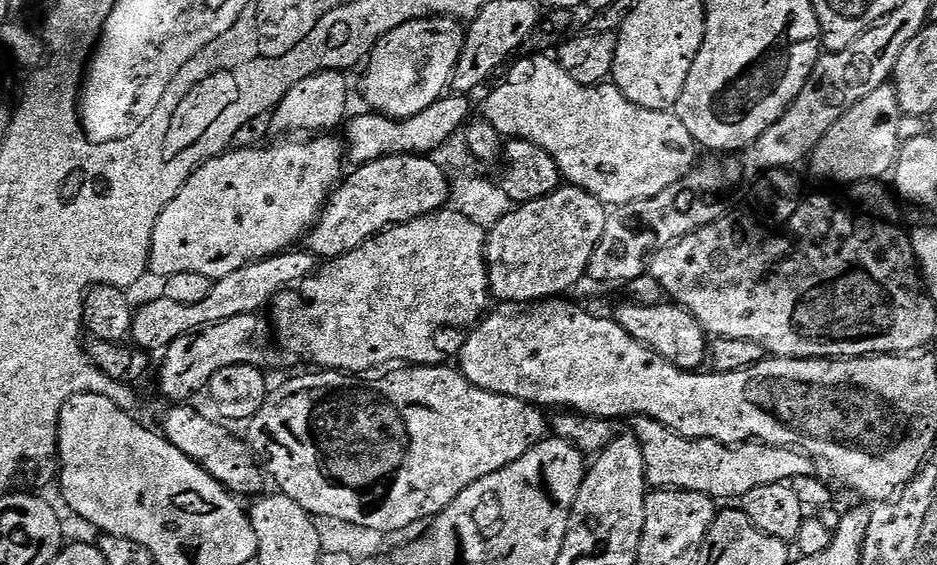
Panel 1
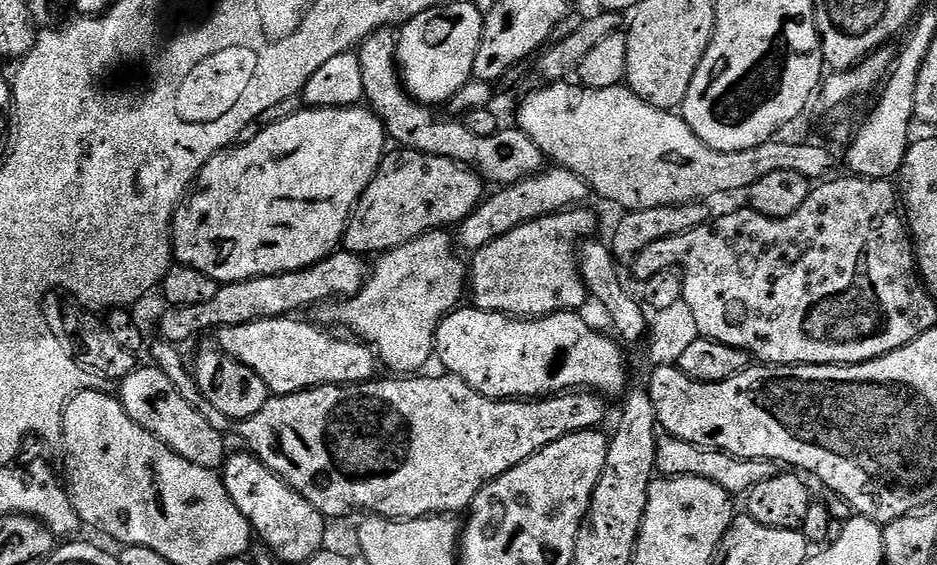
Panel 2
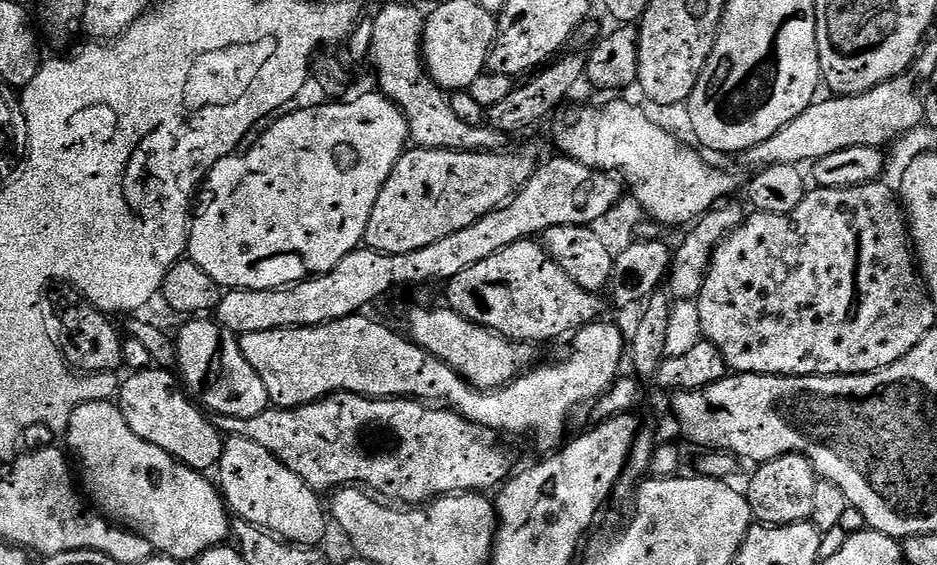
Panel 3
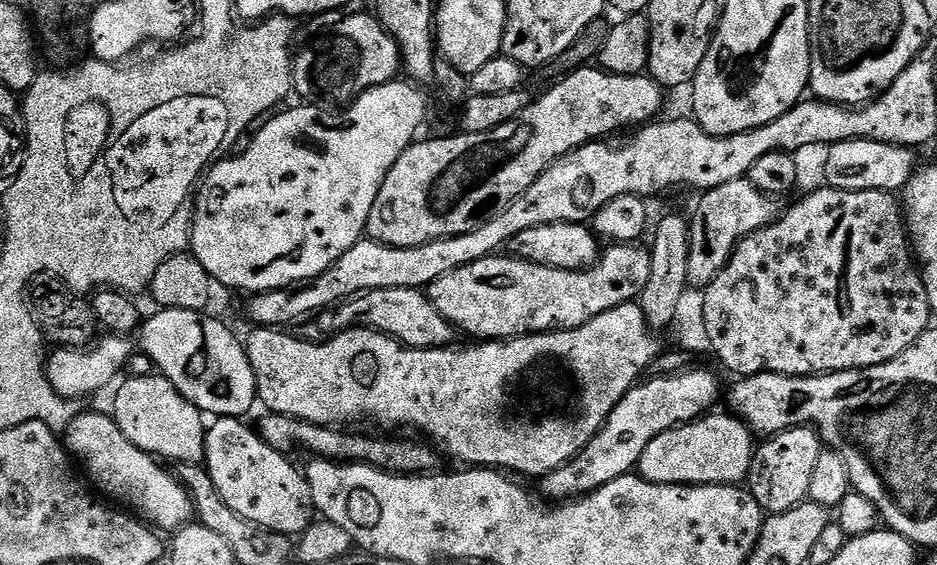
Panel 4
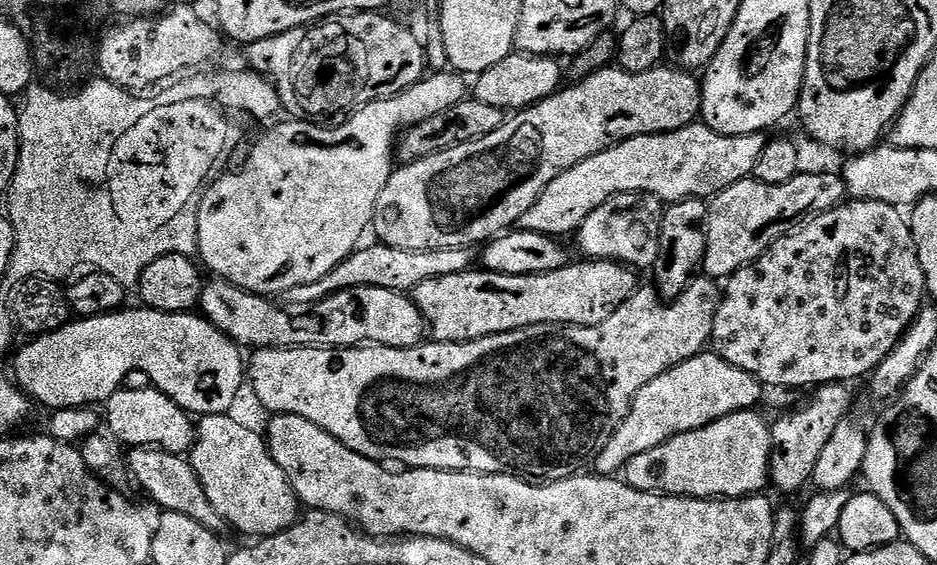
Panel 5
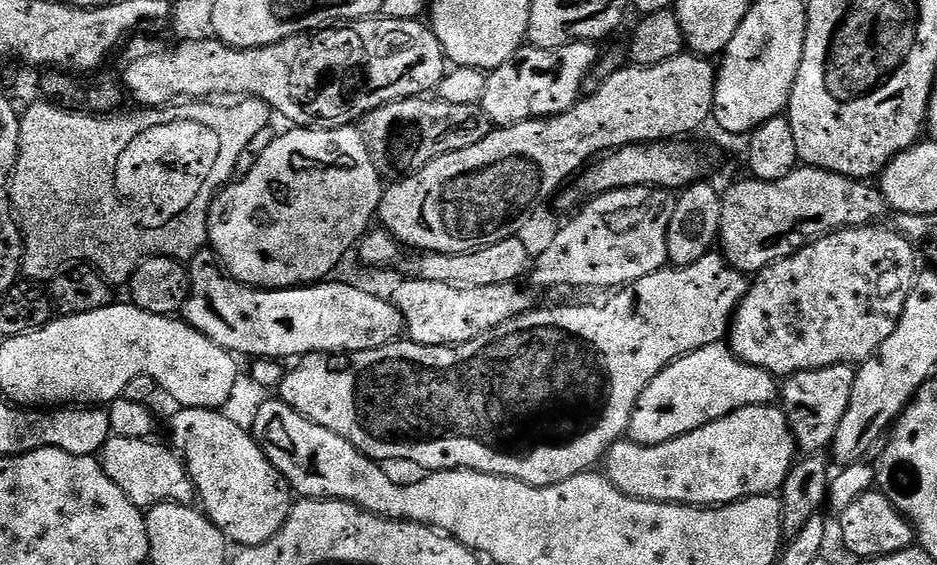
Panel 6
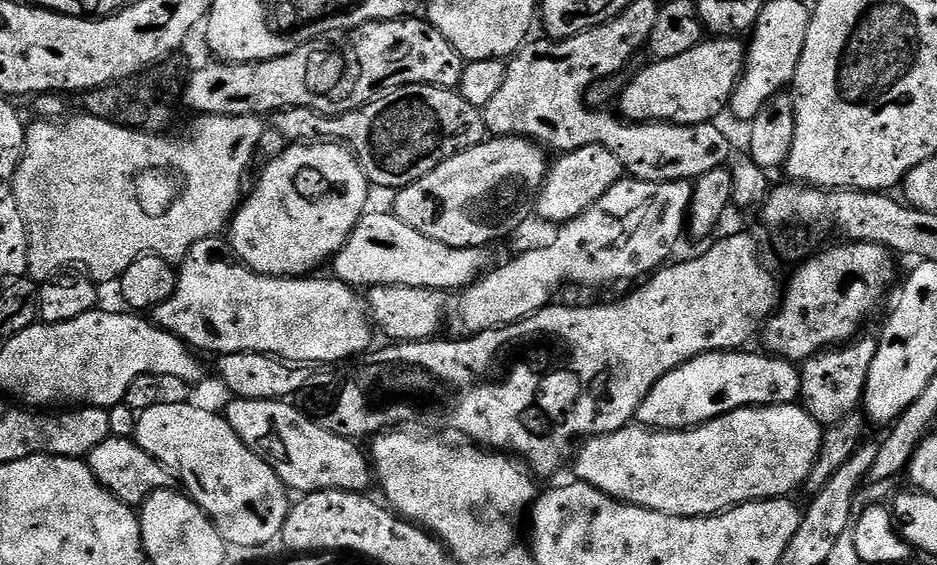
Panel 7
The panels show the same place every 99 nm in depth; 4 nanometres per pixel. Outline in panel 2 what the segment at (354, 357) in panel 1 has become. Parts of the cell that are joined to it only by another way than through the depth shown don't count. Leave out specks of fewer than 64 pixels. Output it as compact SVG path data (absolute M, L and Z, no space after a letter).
M437 230L434 232L427 232L424 236L419 236L416 240L411 240L410 242L406 242L402 246L398 246L394 250L390 250L389 252L377 255L375 257L374 263L376 265L371 265L370 275L365 279L364 285L358 290L356 296L351 298L341 299L339 302L329 303L327 306L321 307L319 309L320 312L320 320L319 323L324 326L336 326L332 324L341 324L342 327L345 328L343 331L345 333L351 334L355 339L365 343L369 348L372 349L373 352L376 353L379 363L381 365L384 364L389 368L389 373L392 374L416 374L421 371L420 368L424 363L429 359L430 361L434 356L434 349L436 346L436 331L438 330L438 326L441 322L444 321L448 317L451 312L455 312L457 308L461 307L462 301L460 300L464 296L466 296L466 264L459 260L458 257L452 253L452 244L454 248L454 240L448 237L449 233L444 230Z

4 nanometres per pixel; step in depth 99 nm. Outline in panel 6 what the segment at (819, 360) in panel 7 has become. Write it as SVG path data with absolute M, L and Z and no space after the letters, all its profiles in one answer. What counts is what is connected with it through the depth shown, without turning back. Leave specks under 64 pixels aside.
M835 364L818 370L806 370L787 377L782 384L782 404L788 413L788 425L796 439L797 449L804 454L820 454L831 445L838 434L838 426L842 418L846 418L846 410L850 406L850 394L854 394L854 378L856 368L850 364Z

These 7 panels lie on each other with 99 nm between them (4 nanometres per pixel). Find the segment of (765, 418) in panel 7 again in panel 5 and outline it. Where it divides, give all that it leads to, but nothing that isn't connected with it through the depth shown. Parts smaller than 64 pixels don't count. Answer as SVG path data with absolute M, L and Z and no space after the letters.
M756 410L735 412L718 422L710 422L710 426L678 434L662 442L662 446L654 446L654 450L646 450L646 454L630 458L630 462L622 469L623 479L632 488L643 492L659 492L666 496L697 496L703 500L763 493L764 487L767 489L770 484L768 467L772 461L772 430L769 421L764 421L758 413Z

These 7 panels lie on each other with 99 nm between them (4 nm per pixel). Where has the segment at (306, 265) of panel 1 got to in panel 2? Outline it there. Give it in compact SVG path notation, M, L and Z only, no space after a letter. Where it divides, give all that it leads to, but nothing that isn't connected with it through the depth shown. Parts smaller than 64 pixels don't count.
M337 250L322 262L297 272L259 276L253 280L239 280L233 284L220 284L218 294L214 294L210 302L202 302L202 306L169 307L168 313L160 320L159 335L171 344L184 346L187 340L194 339L199 332L204 332L207 328L219 330L226 326L242 326L246 322L271 316L292 316L303 313L300 312L303 308L315 309L337 298L354 297L366 279L364 264L365 261L356 253Z

